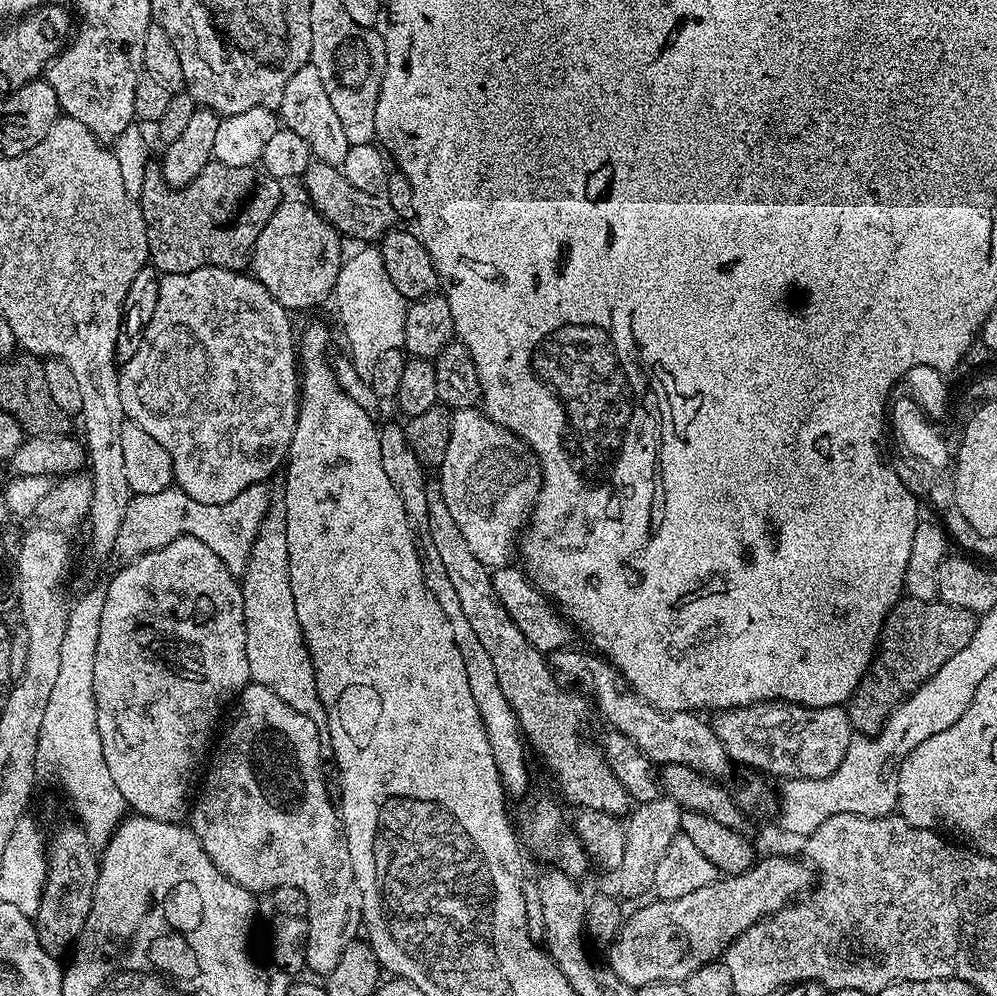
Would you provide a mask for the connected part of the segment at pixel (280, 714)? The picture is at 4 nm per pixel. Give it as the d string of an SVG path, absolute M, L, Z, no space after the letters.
M248 683L238 693L235 703L231 705L232 717L223 721L202 783L191 801L190 827L198 842L202 842L202 850L210 854L214 866L238 882L238 886L249 890L271 890L279 884L300 888L309 903L304 962L309 973L317 972L317 977L323 978L334 970L338 958L342 958L342 950L346 950L348 943L357 939L361 931L362 898L354 878L340 813L337 805L326 798L326 786L322 782L324 764L320 760L320 735L306 714L298 714L294 706L286 706L274 690L266 690L266 686L261 684Z

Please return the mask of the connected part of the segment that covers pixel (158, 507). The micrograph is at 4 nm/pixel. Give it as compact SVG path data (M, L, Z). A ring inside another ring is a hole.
M267 483L255 484L242 490L238 498L220 504L198 502L175 486L158 490L158 494L135 494L128 504L107 565L119 570L136 561L142 554L189 535L205 542L214 554L218 554L233 576L241 577L248 568L249 556L260 532L261 522L271 509L268 487Z

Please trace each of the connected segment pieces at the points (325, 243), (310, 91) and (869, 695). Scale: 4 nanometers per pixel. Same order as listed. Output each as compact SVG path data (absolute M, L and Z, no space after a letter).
M281 199L278 210L262 226L258 242L252 248L251 275L283 308L312 308L336 291L342 263L342 237L311 204L300 200Z
M311 62L304 64L302 70L298 70L290 82L286 82L286 94L282 94L278 116L283 127L294 130L294 134L306 142L316 160L337 166L343 166L346 162L350 147L346 142L346 133L342 131L338 113L326 94L326 86L322 86L322 78L318 78L318 70Z
M908 596L900 599L884 619L876 654L846 701L853 733L866 737L878 735L888 715L927 680L934 678L934 674L970 642L977 619L977 613L962 610L962 606L950 606L939 598L919 600Z

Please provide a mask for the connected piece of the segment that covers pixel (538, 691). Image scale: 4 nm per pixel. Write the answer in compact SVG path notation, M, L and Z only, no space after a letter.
M439 479L428 480L426 506L427 536L430 542L434 542L434 550L438 550L442 557L442 566L446 566L446 574L458 594L458 602L462 602L462 614L466 614L466 622L470 622L474 634L478 634L478 642L482 642L486 654L490 654L494 674L498 674L498 686L502 686L502 695L514 710L527 747L540 755L557 790L564 795L566 803L573 804L573 809L601 812L617 818L627 817L634 807L633 801L618 778L614 778L601 745L588 737L588 728L584 725L588 720L588 708L590 712L589 701L579 691L567 692L561 681L557 680L545 653L530 646L530 642L522 638L522 632L518 626L514 626L502 602L498 602L498 594L494 594L492 572L482 562L478 562L470 546L466 546L462 530L458 530L458 525L446 507L446 498L442 498Z

